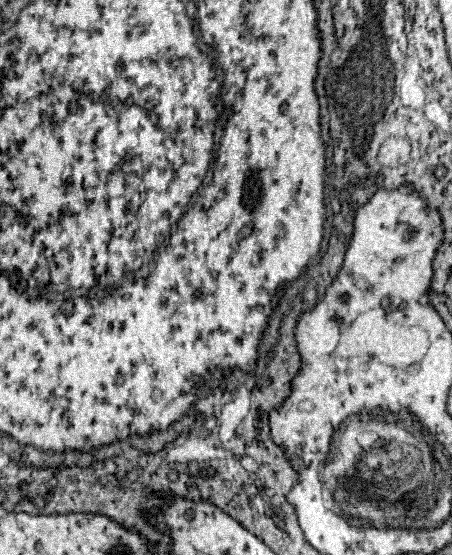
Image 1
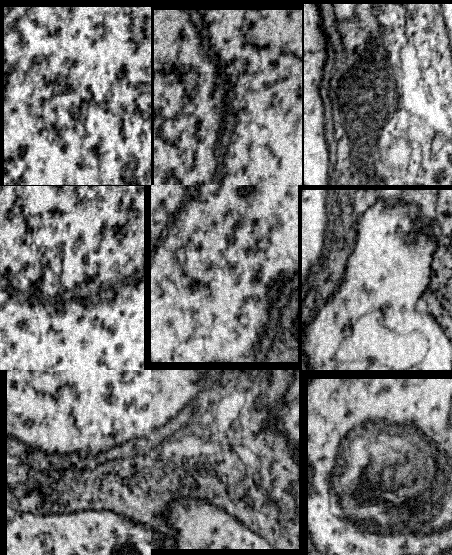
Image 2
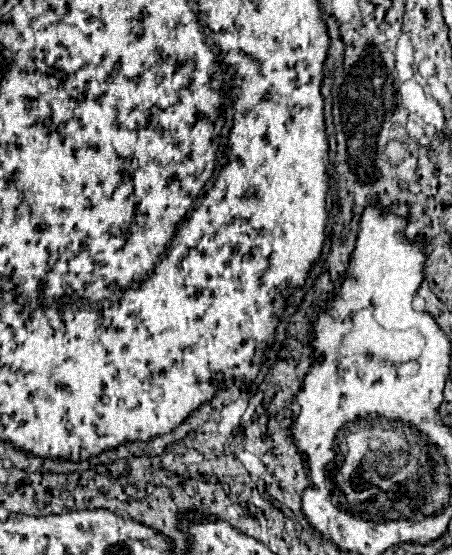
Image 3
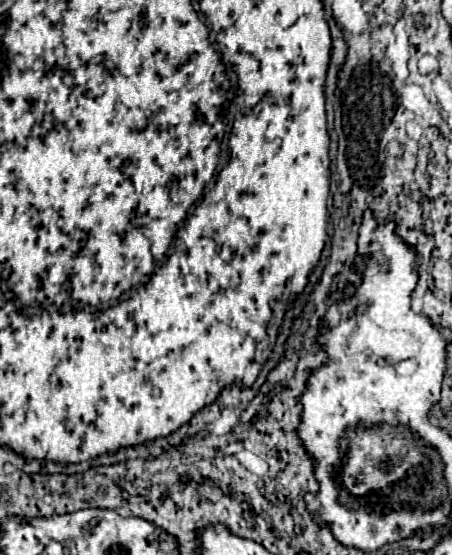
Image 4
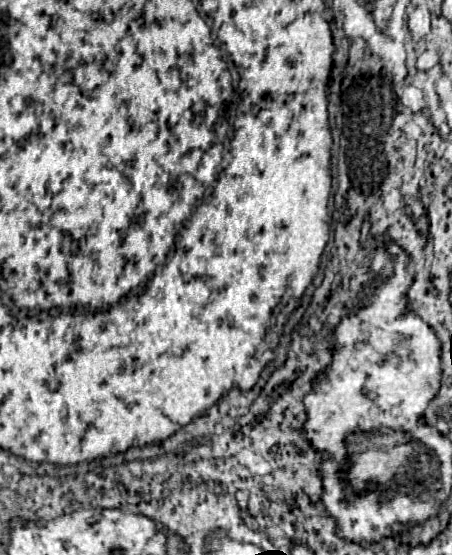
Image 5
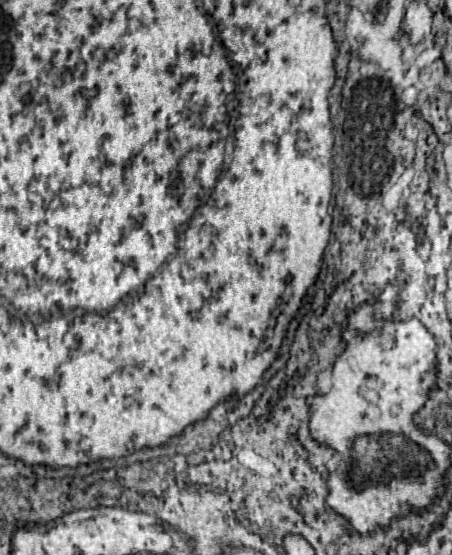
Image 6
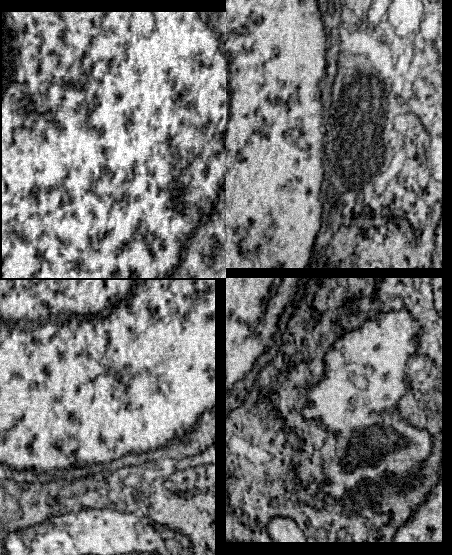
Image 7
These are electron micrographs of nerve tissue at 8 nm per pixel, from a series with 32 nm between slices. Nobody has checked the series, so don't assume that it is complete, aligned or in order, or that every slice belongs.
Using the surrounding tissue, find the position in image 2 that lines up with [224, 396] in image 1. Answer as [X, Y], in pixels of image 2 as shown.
[221, 389]

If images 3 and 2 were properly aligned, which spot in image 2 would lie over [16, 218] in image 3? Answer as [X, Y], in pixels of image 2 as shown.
[8, 218]

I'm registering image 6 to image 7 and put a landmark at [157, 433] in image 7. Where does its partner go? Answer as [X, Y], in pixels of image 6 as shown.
[169, 431]

